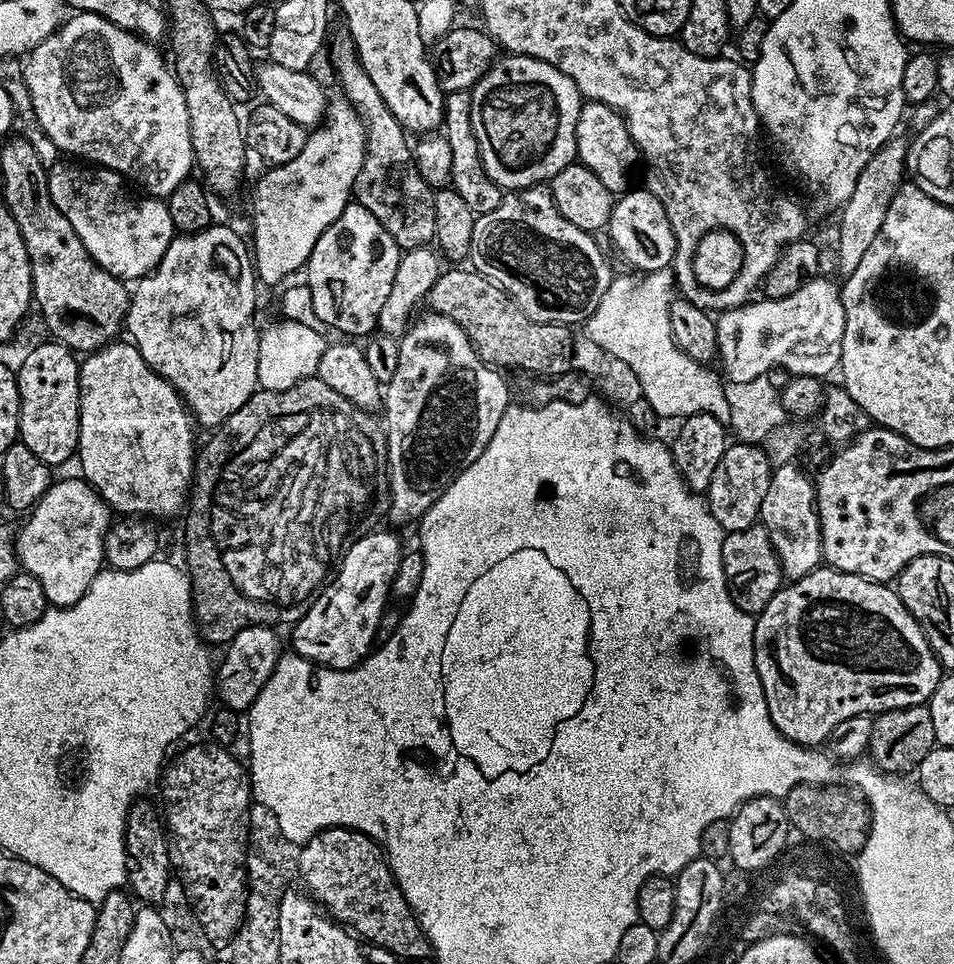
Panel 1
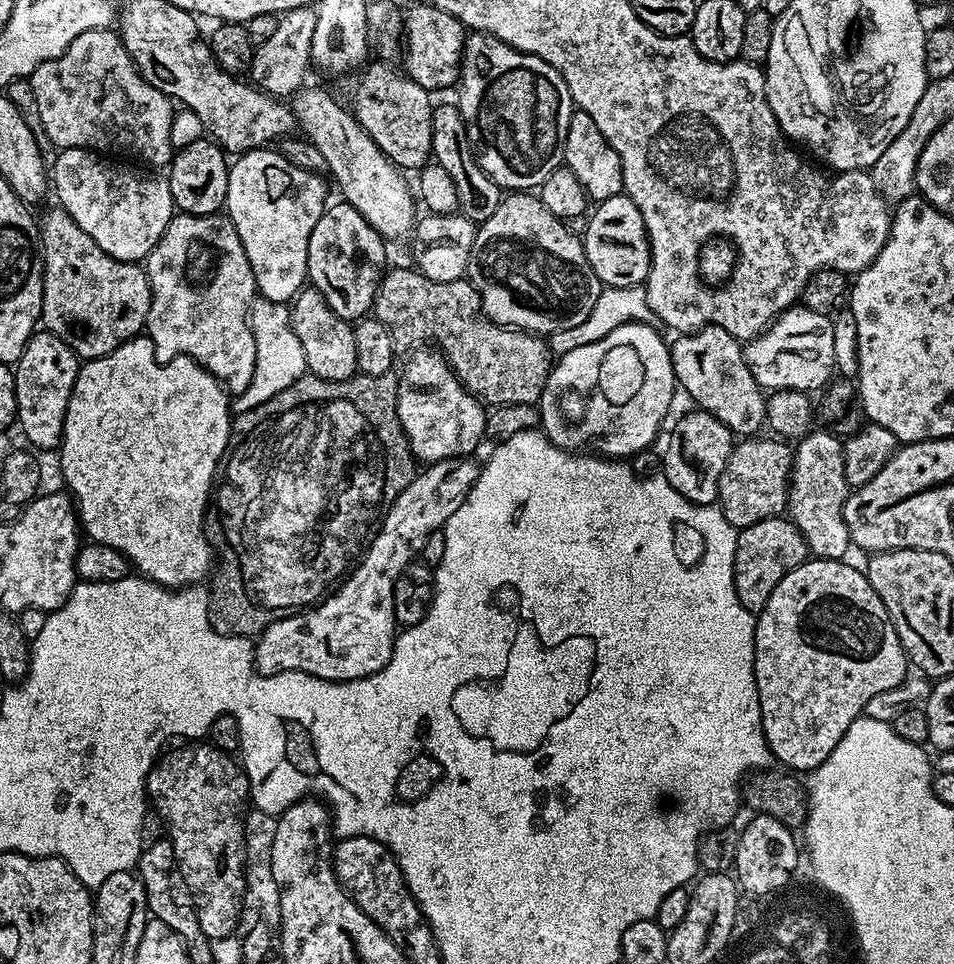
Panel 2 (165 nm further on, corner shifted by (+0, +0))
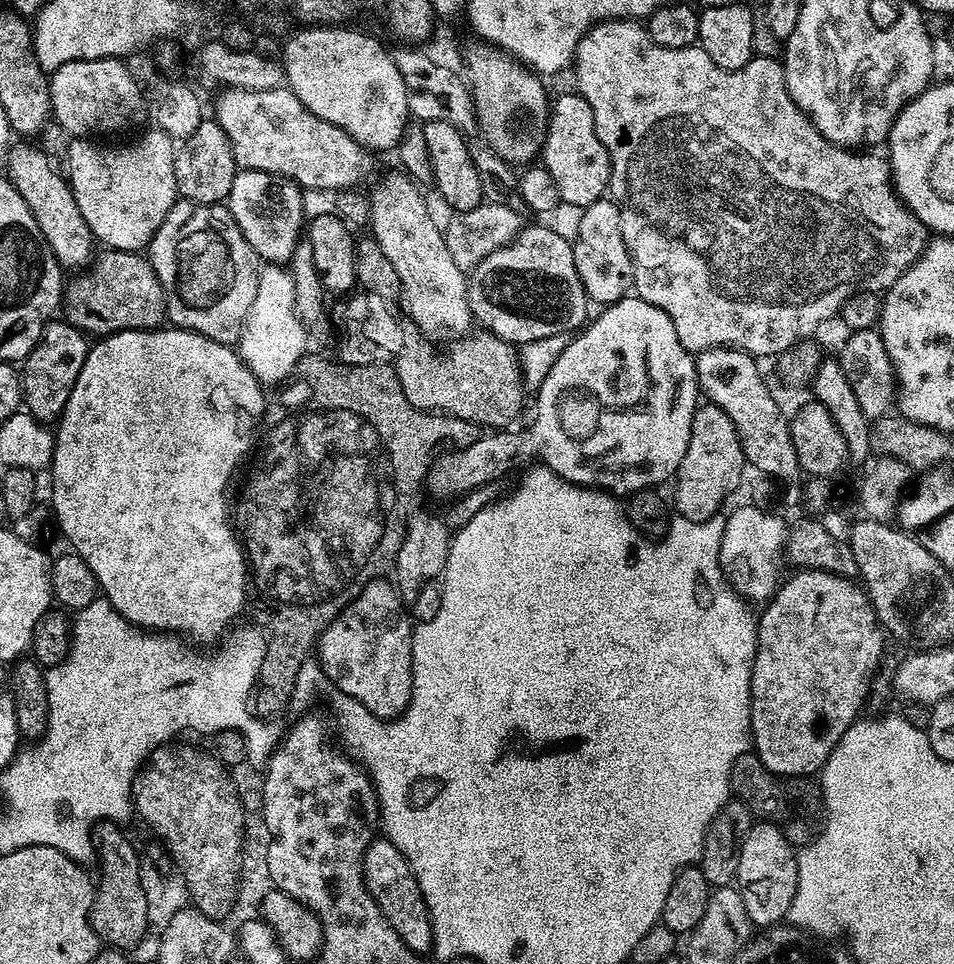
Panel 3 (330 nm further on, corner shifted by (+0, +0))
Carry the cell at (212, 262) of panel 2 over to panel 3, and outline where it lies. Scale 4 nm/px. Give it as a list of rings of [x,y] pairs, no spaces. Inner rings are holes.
[[[183,198],[177,199],[170,210],[170,214],[166,214],[162,226],[154,234],[150,245],[150,259],[152,269],[155,270],[160,284],[164,287],[164,301],[168,304],[167,319],[171,321],[175,327],[185,328],[187,332],[197,332],[219,344],[227,344],[229,346],[239,345],[240,335],[246,322],[246,314],[250,314],[250,306],[254,306],[254,294],[258,294],[258,278],[260,277],[262,261],[260,257],[257,256],[256,251],[250,246],[250,242],[246,242],[242,230],[236,225],[234,218],[228,213],[228,209],[223,203],[194,204],[191,200],[185,200]]]

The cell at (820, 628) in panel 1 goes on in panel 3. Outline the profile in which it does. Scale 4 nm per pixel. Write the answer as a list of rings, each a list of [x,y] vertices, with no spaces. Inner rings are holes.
[[[796,570],[792,577],[785,579],[776,590],[776,595],[763,605],[764,613],[758,616],[756,629],[756,657],[752,663],[752,738],[754,751],[760,757],[760,761],[770,770],[774,770],[783,776],[811,777],[823,769],[824,763],[830,758],[834,746],[842,738],[845,730],[855,724],[861,715],[860,707],[868,696],[868,687],[872,684],[872,675],[880,664],[880,655],[884,652],[884,640],[886,633],[880,627],[880,620],[872,609],[868,600],[868,593],[859,583],[853,582],[846,576],[835,576],[822,570]]]

